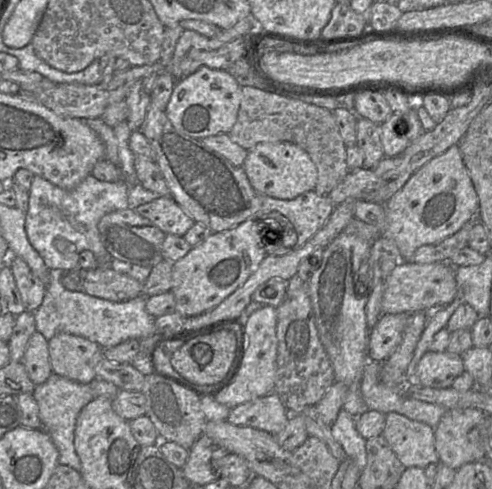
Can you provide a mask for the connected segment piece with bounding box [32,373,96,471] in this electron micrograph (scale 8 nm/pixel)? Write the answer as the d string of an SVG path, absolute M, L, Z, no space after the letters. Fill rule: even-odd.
M53 373L44 383L35 385L32 394L39 408L42 430L49 434L58 450L59 464L79 471L81 462L74 448L74 432L80 411L96 399L94 381L90 384L80 384Z

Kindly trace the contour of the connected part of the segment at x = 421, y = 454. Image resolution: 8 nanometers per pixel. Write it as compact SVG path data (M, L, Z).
M389 412L381 435L406 468L425 469L440 462L435 448L434 428L425 423Z

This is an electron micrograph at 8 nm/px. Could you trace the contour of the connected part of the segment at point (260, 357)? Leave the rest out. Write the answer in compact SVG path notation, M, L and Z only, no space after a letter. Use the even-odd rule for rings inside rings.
M264 305L244 319L242 360L234 381L223 389L216 400L233 409L237 405L255 398L271 394L275 390L277 375L278 339L276 336L276 307Z

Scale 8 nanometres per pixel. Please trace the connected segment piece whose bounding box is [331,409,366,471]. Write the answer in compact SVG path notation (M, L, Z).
M340 409L334 424L331 426L331 432L346 456L363 471L366 466L366 440L356 430L356 418Z

